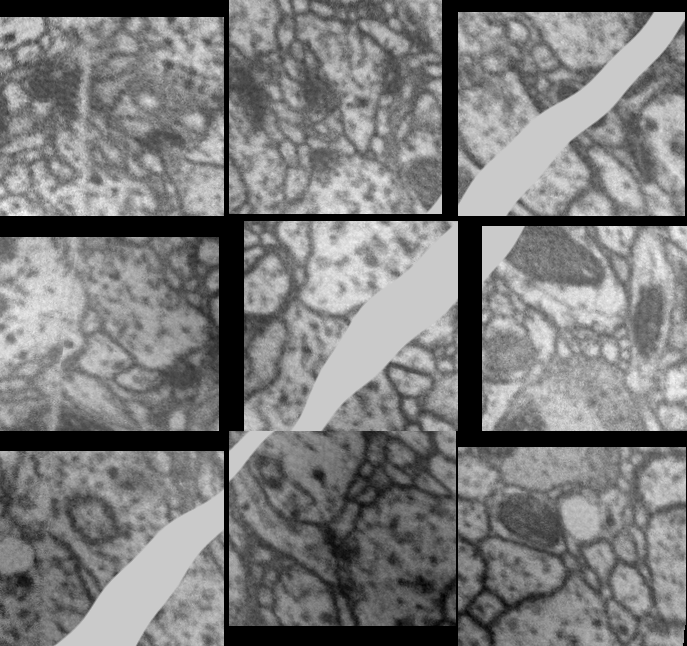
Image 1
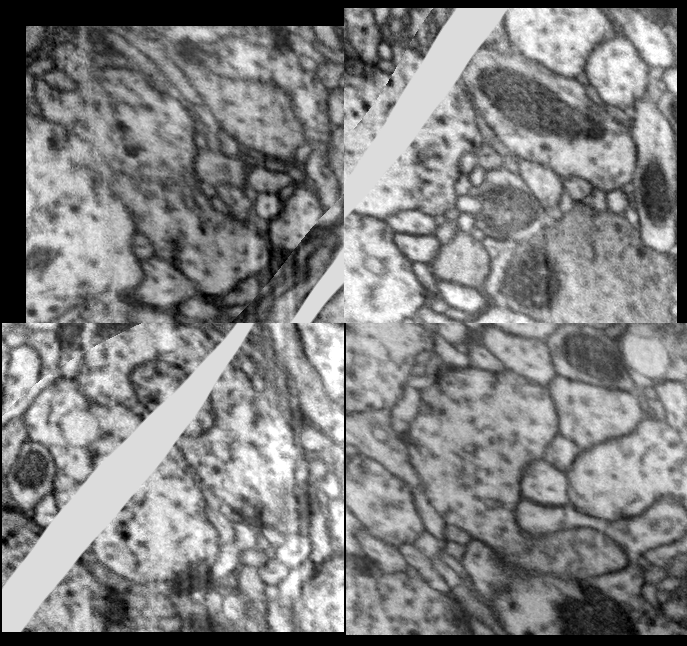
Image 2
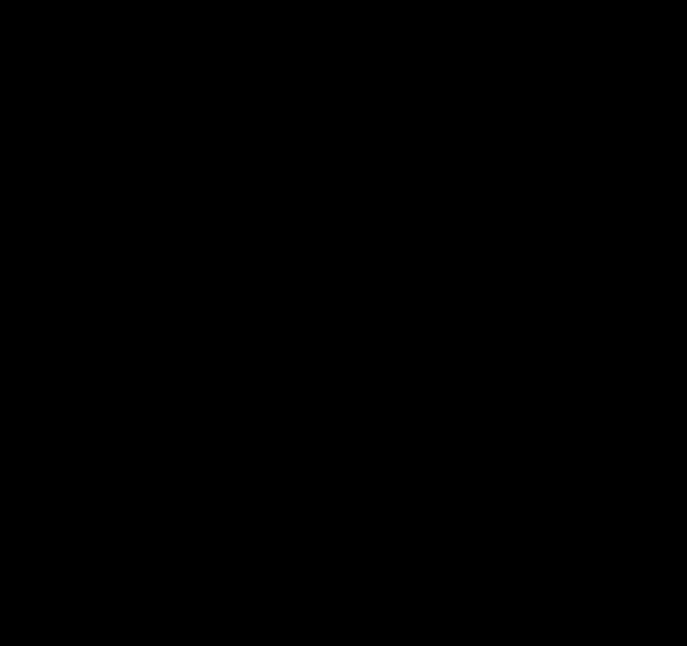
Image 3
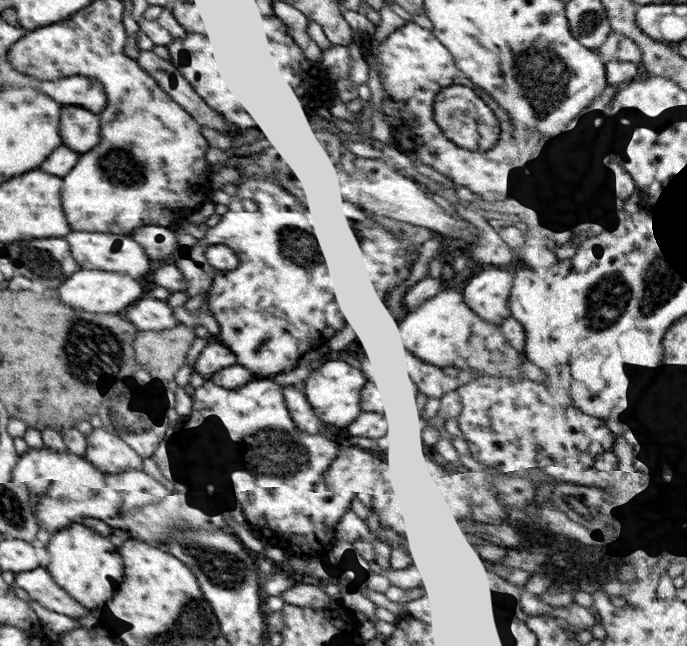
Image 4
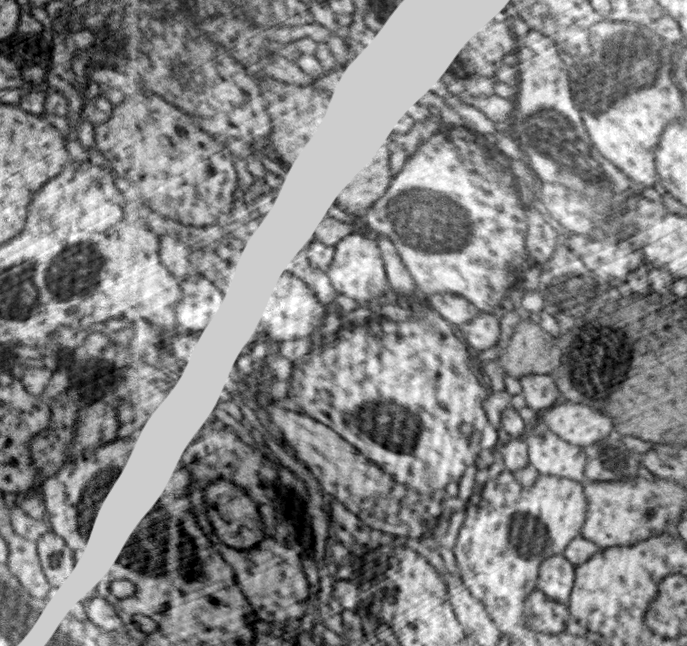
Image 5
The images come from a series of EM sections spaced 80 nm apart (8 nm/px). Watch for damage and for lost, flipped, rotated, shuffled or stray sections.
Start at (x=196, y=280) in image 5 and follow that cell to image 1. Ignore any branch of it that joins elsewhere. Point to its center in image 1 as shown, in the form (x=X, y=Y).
(x=104, y=358)

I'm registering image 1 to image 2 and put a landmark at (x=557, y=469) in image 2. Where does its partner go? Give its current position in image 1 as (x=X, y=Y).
(x=482, y=625)

